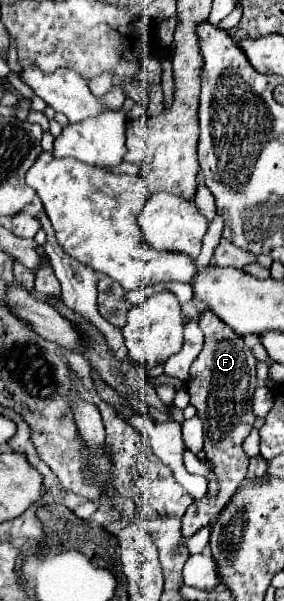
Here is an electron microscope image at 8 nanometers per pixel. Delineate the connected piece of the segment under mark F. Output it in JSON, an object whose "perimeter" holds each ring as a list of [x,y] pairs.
{"perimeter":[[[206,310],[200,316],[198,324],[204,332],[204,348],[190,366],[190,374],[194,374],[196,380],[190,380],[186,384],[186,390],[190,392],[190,404],[198,408],[198,418],[204,422],[204,450],[206,456],[214,462],[214,474],[220,478],[220,492],[214,498],[204,496],[202,500],[194,500],[190,504],[190,508],[182,516],[184,538],[206,526],[228,504],[228,500],[246,478],[250,458],[244,454],[242,442],[252,432],[256,422],[256,416],[252,412],[252,396],[256,390],[256,358],[252,350],[230,326],[222,324],[222,320],[214,316],[214,312]]]}

